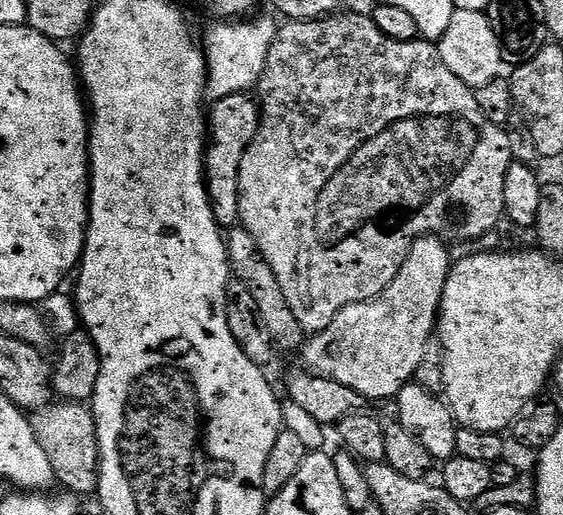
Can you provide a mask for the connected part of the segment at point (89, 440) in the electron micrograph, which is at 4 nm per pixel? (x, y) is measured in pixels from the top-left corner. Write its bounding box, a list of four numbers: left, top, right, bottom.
[29,402,101,498]

